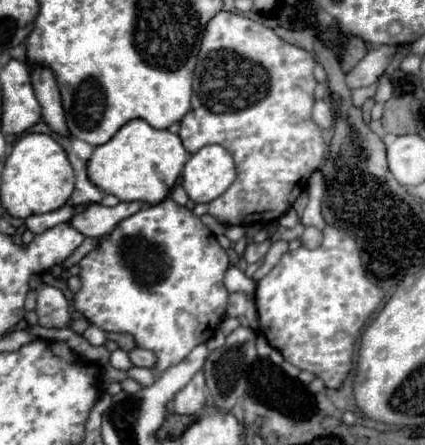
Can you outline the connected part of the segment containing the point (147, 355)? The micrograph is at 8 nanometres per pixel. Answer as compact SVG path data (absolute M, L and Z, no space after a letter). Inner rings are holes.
M134 347L132 351L128 351L128 357L130 357L132 365L136 365L136 367L148 367L150 369L154 365L154 353L140 349L140 347Z

